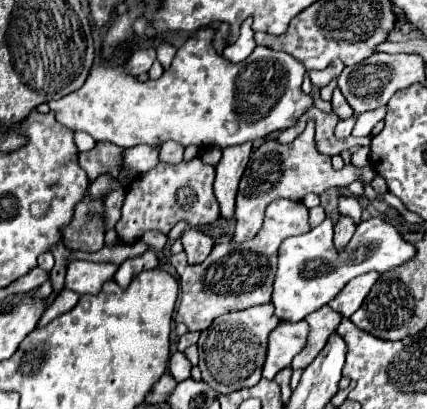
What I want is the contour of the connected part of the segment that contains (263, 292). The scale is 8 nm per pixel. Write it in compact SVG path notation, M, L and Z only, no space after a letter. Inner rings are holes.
M274 200L264 212L264 224L248 242L222 242L216 244L210 256L198 264L190 266L186 254L174 254L170 258L172 266L180 278L180 304L174 314L176 322L184 322L188 330L206 330L212 320L224 312L244 310L256 304L268 304L272 296L272 282L276 276L276 256L284 238L304 234L310 230L308 208L302 202Z

